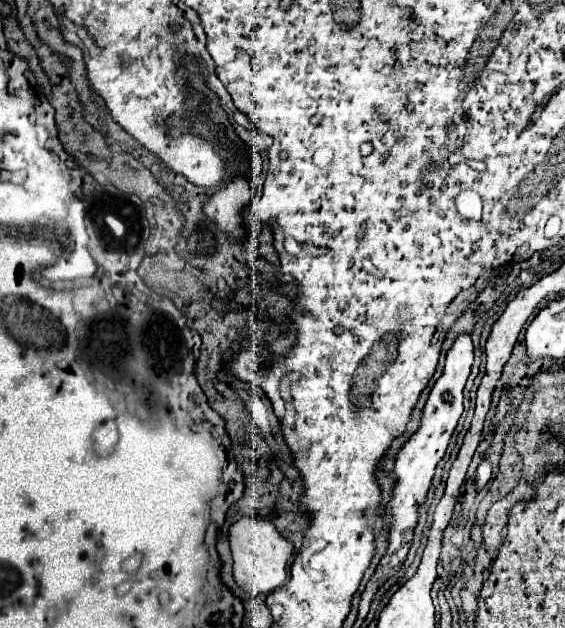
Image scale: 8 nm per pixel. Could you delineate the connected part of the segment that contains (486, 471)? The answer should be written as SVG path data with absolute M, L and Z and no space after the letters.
M482 460L480 466L476 468L476 480L474 480L476 490L482 490L490 482L490 478L492 478L492 464L488 460Z

